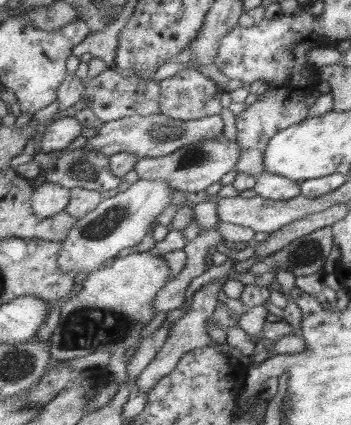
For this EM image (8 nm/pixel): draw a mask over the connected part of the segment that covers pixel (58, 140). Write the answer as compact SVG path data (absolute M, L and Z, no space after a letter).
M74 116L62 117L49 122L43 130L42 138L36 143L36 150L43 154L49 154L53 150L63 151L81 132L82 126Z

